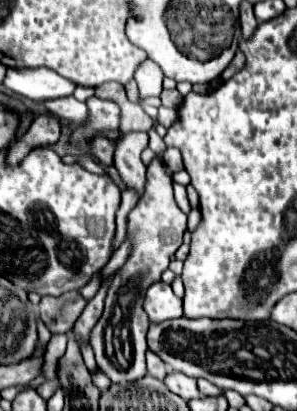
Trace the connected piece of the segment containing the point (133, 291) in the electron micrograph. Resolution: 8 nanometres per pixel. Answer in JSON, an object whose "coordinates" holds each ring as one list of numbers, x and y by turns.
{"coordinates":[[155,156,147,166,145,192,137,206,127,216,127,238,131,242,131,254,127,262,117,270,105,296,105,308,99,322,93,326,89,344,95,350,97,366,111,378,111,382,131,382,145,374,147,352,147,328,149,318,143,310,145,290,161,280,171,256,183,242,187,230,187,214,181,212,173,198,173,178,163,162]]}

